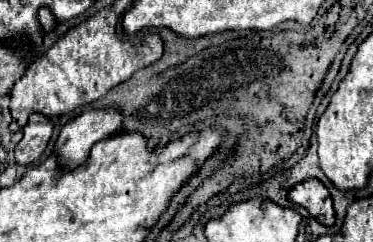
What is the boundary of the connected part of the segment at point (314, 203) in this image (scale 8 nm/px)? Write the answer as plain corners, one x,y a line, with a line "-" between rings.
306,179
302,183
296,183
290,189
288,199
296,205
302,205
322,225
332,225
334,223
332,197
330,197
330,193
328,193
328,189
324,187
322,181

